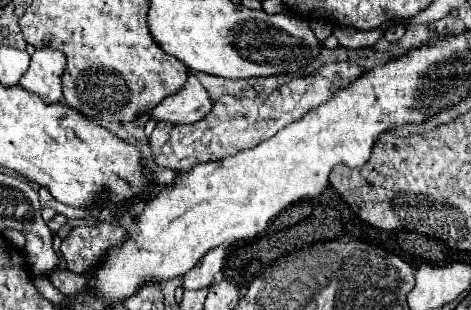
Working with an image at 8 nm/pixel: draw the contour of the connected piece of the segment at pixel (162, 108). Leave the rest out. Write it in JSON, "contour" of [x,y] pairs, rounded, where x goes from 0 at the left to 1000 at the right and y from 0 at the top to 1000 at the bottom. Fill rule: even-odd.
{"contour":[[[401,232],[401,258],[397,271],[384,284],[380,303],[367,303],[359,316],[350,316],[346,329],[338,329],[329,348],[299,361],[282,400],[287,413],[304,413],[316,387],[329,394],[367,394],[367,400],[410,400],[418,387],[427,387],[435,368],[444,368],[452,348],[444,303],[435,297],[435,284],[423,271],[418,245],[410,232]]]}

